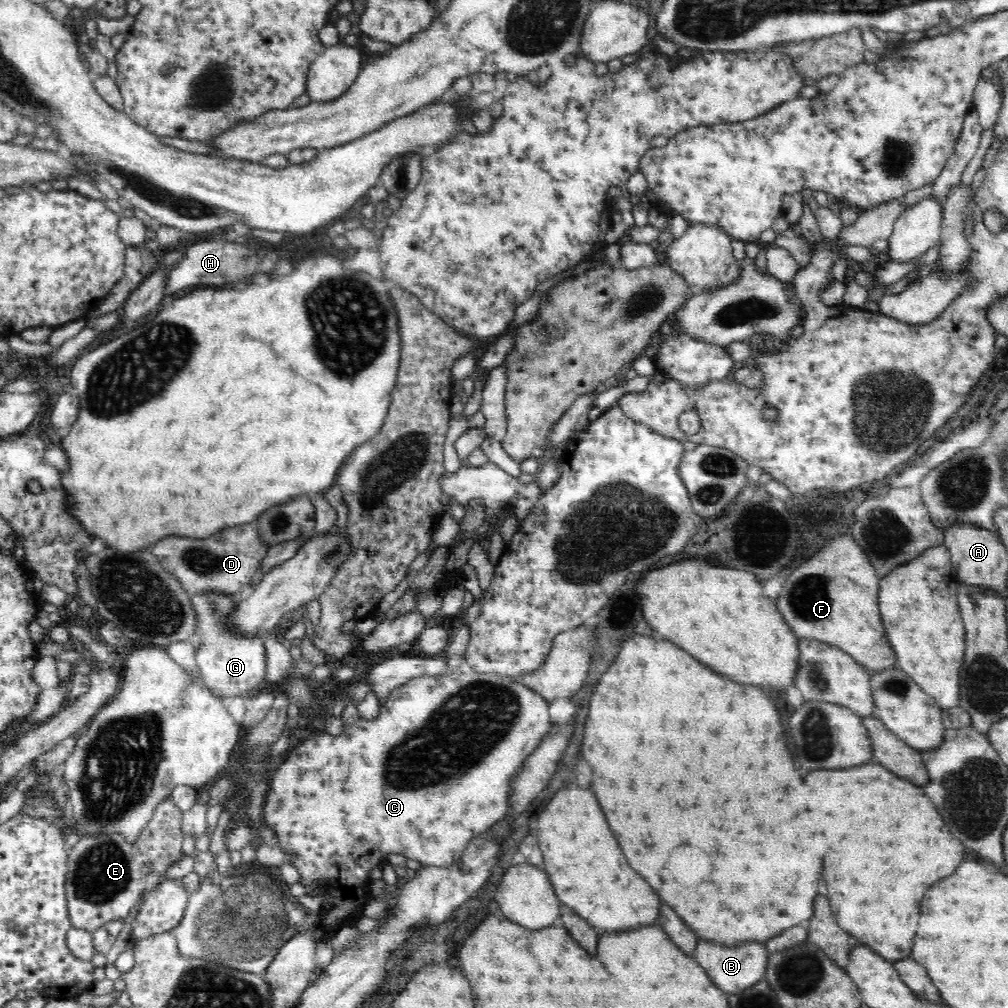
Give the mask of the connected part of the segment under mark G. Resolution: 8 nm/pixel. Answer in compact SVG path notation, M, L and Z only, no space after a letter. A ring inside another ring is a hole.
M194 595L191 596L192 607L197 617L197 632L204 640L204 646L196 651L196 663L199 668L201 684L209 694L216 698L244 696L254 690L254 687L265 678L266 650L262 635L255 638L241 638L233 634L226 625L226 616L234 608L239 597L224 595Z

